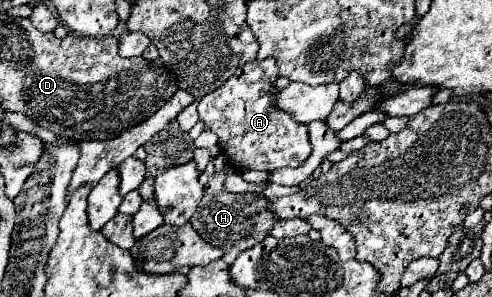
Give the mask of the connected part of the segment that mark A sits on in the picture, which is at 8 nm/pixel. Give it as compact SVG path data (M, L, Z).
M274 58L254 60L238 68L220 88L206 94L198 102L198 114L204 126L220 138L220 148L228 162L240 170L274 172L284 166L300 166L312 152L308 140L308 126L292 118L290 112L276 106L274 98L278 68Z

